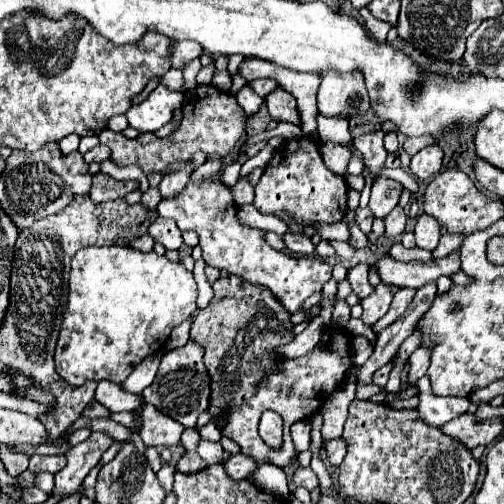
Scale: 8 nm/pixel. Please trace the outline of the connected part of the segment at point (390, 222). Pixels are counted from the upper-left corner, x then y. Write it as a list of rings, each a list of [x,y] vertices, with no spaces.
[[[397,206],[397,208],[395,208],[395,210],[385,218],[385,226],[387,226],[385,234],[387,234],[387,238],[403,234],[403,230],[405,230],[405,220],[407,220],[407,216],[405,216],[403,208]]]

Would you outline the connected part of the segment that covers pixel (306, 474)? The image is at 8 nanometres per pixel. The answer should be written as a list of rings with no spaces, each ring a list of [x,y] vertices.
[[[297,466],[295,472],[293,472],[293,480],[291,480],[293,486],[305,486],[307,490],[313,490],[319,482],[317,482],[317,476],[313,474],[311,468],[303,468],[303,466]]]

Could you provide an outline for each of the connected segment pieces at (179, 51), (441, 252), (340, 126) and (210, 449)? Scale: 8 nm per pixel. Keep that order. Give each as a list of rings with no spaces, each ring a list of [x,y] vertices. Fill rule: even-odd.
[[[175,42],[171,44],[171,68],[183,68],[193,58],[201,56],[201,48],[195,42]]]
[[[443,234],[441,240],[439,240],[439,246],[433,250],[433,258],[439,260],[439,258],[443,258],[443,256],[455,252],[455,250],[459,250],[461,242],[463,242],[463,236],[457,236],[457,234]]]
[[[317,115],[317,132],[322,141],[329,141],[340,145],[351,144],[348,120],[332,119]]]
[[[201,440],[197,448],[197,453],[208,466],[223,464],[222,457],[224,455],[224,450],[220,442]]]

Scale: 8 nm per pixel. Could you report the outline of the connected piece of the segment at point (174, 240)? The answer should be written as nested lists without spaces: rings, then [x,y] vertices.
[[[161,216],[149,226],[149,236],[155,242],[163,244],[167,250],[179,250],[179,246],[183,244],[181,230],[177,228],[177,224],[173,220],[167,220]]]

